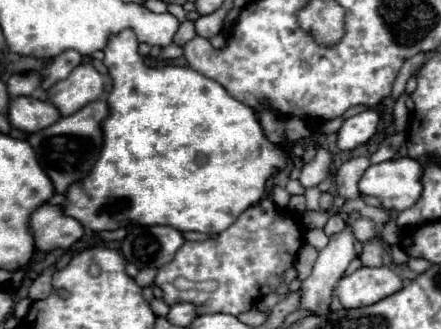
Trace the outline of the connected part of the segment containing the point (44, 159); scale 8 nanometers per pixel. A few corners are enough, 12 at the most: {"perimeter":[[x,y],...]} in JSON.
{"perimeter":[[90,102],[28,134],[40,166],[64,194],[102,150],[106,102]]}

